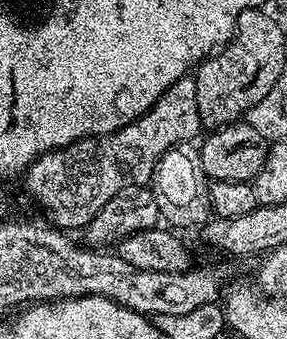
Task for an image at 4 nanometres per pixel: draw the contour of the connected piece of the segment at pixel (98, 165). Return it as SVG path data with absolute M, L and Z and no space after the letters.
M191 75L183 76L178 78L178 82L174 82L174 86L164 91L162 98L158 98L146 114L142 114L125 128L120 128L108 136L79 140L65 148L53 148L50 152L42 152L28 167L27 172L23 173L24 188L34 199L40 200L45 214L52 219L49 221L55 227L61 230L84 230L106 202L130 188L145 187L151 181L155 164L159 159L176 144L195 141L196 131L201 131L201 128L196 81Z

